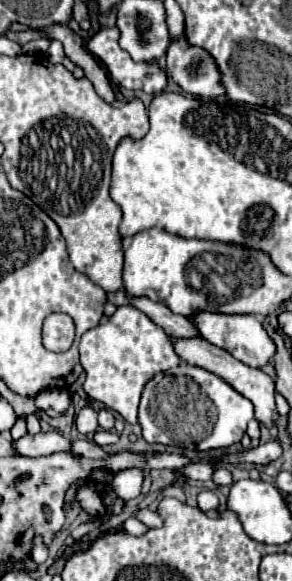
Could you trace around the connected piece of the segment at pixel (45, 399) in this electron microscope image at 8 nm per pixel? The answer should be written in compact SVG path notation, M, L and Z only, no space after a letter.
M51 388L51 390L43 390L37 398L35 398L35 404L41 408L41 410L55 410L59 414L67 412L69 404L71 404L71 398L69 398L69 392L65 388Z

